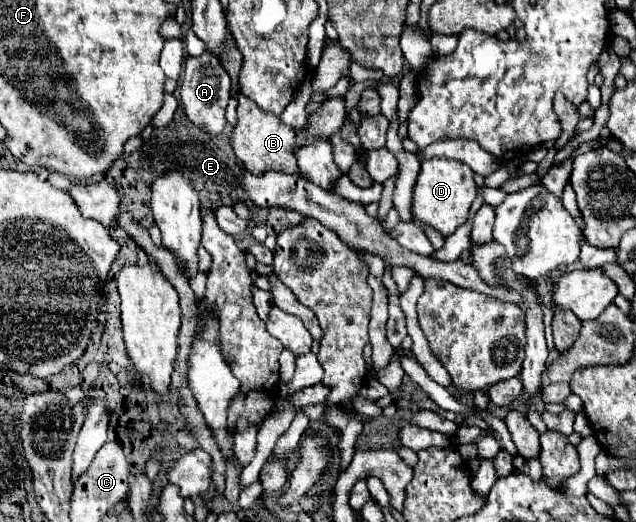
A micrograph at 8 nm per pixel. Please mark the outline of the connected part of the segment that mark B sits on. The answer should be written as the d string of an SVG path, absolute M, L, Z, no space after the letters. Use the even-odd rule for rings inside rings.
M239 94L237 102L239 102L237 124L233 128L231 148L235 156L243 162L245 170L249 170L255 176L265 174L269 170L277 170L285 174L299 174L299 166L295 158L295 130L287 126L285 122L281 122L277 114L259 110L259 106L255 106L255 102L245 98L243 94Z

